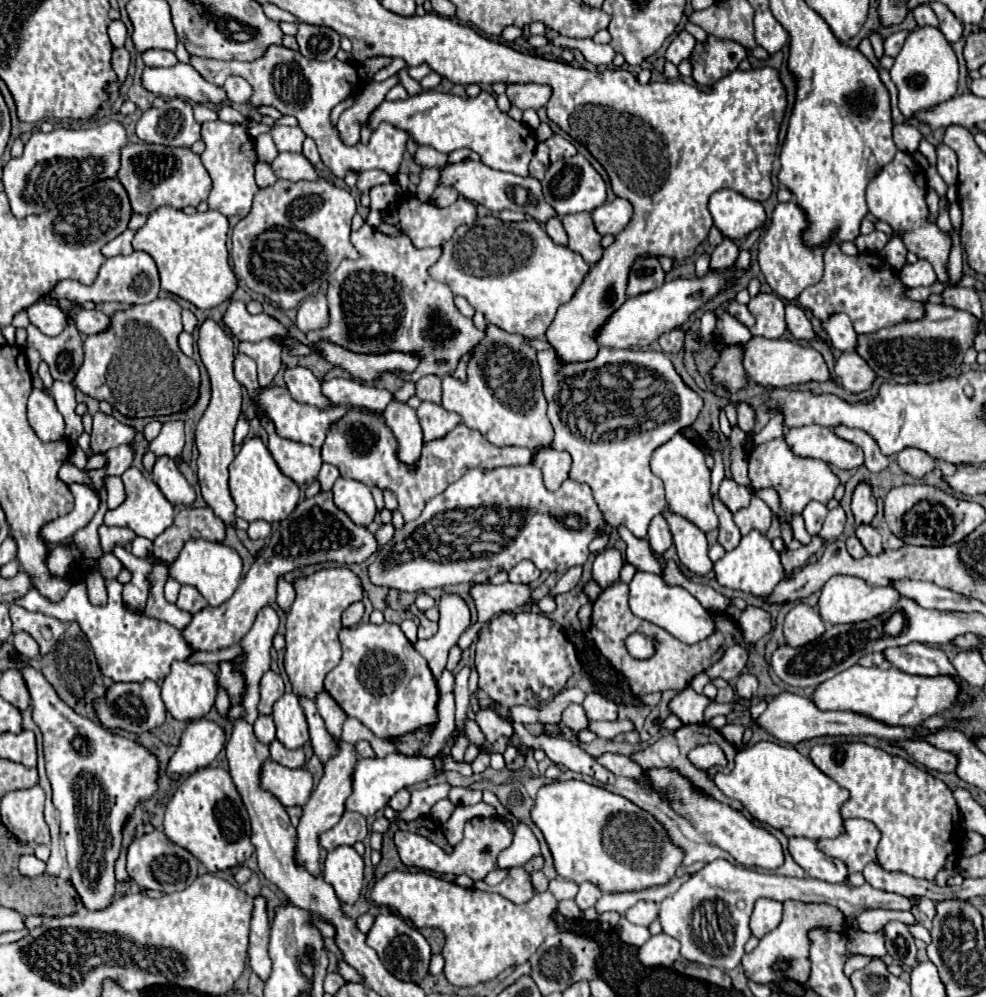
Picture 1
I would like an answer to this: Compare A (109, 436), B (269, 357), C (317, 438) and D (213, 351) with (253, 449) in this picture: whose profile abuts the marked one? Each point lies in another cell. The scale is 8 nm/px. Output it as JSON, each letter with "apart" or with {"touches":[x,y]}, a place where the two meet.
{"A":"apart","B":"apart","C":"apart","D":{"touches":[229,488]}}

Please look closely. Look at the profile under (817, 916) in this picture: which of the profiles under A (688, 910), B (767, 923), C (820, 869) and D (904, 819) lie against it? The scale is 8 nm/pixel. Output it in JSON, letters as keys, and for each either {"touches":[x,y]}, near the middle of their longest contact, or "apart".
{"A":{"touches":[823,903]},"B":{"touches":[778,925]},"C":"apart","D":"apart"}

